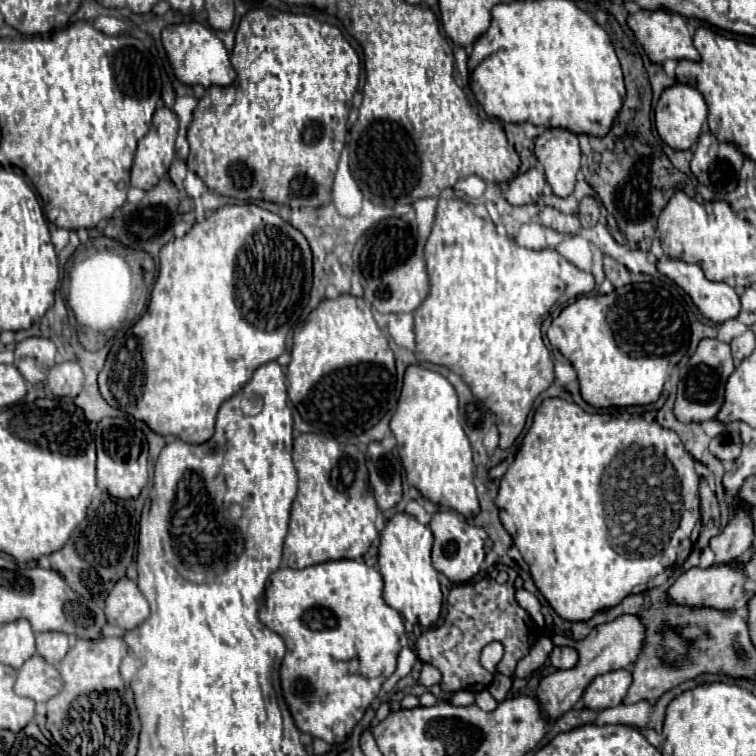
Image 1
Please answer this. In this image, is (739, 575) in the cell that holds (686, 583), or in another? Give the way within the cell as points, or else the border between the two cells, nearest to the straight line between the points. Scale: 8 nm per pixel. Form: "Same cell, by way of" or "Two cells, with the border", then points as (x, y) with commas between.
Same cell, by way of (719, 575)

